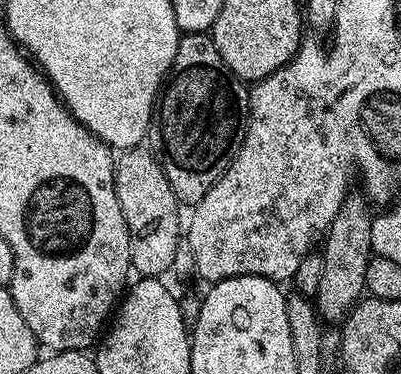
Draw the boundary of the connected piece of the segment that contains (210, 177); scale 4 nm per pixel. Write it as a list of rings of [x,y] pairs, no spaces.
[[[182,33],[175,60],[161,87],[157,104],[153,107],[153,121],[149,123],[147,135],[148,145],[157,155],[157,161],[161,163],[178,203],[195,204],[203,200],[211,184],[215,184],[215,180],[227,172],[231,160],[241,147],[245,125],[249,123],[249,96],[246,83],[236,78],[227,64],[223,64],[223,56],[219,56],[219,48],[215,48],[208,33]]]

